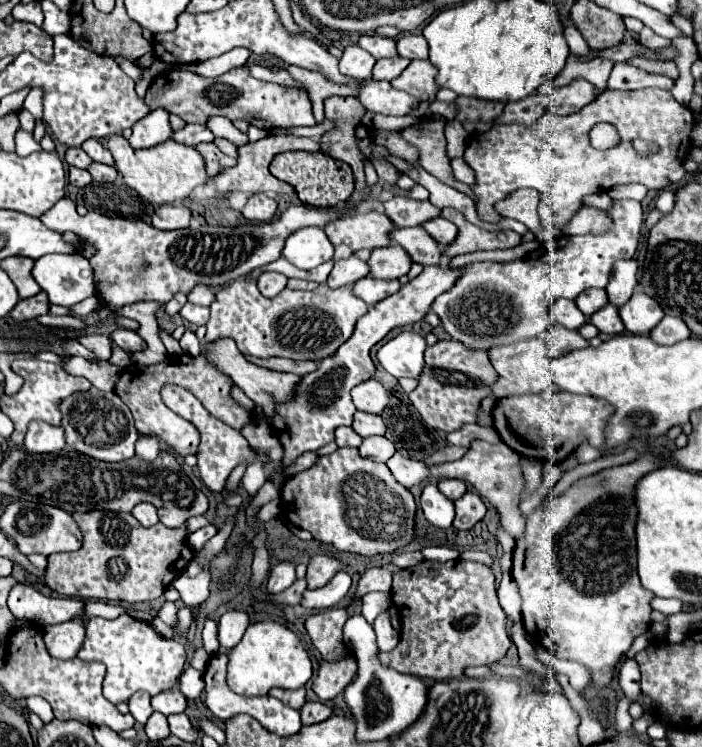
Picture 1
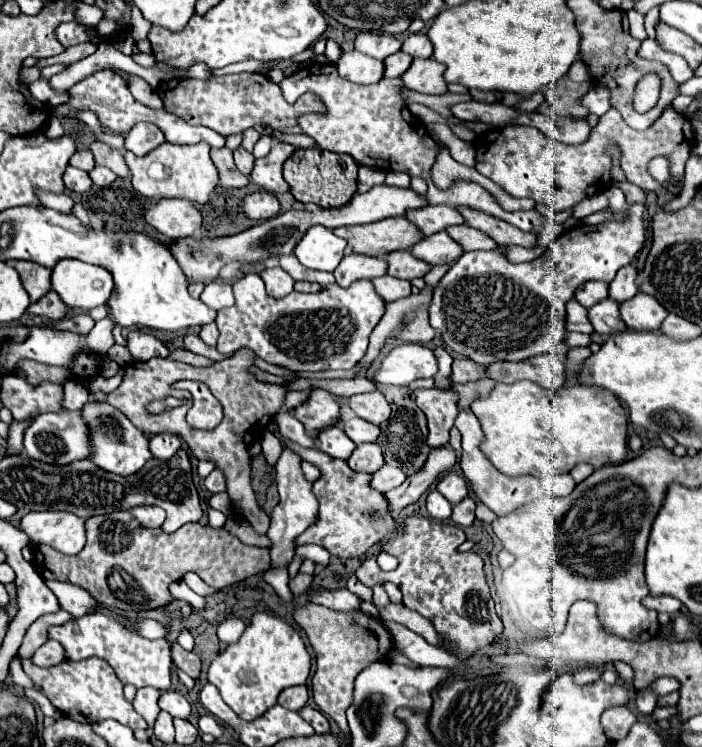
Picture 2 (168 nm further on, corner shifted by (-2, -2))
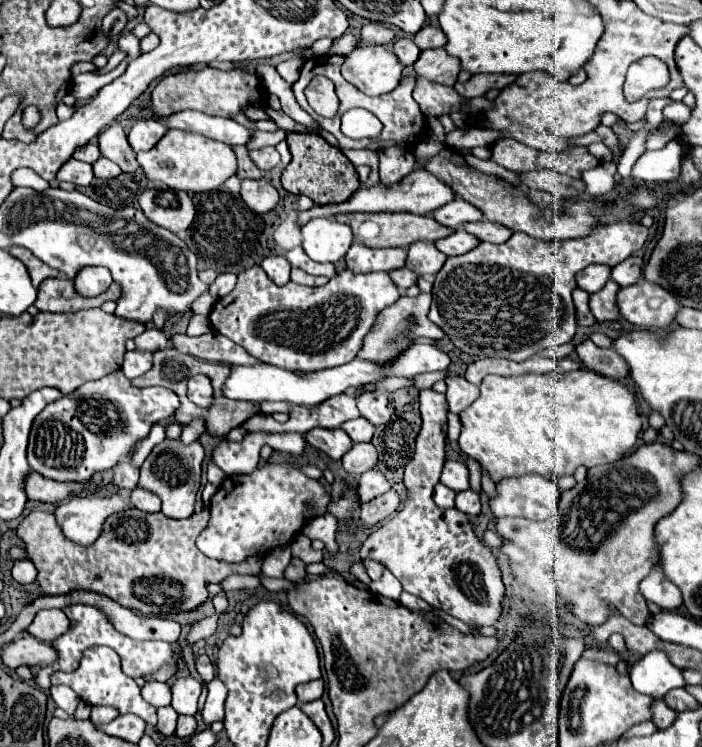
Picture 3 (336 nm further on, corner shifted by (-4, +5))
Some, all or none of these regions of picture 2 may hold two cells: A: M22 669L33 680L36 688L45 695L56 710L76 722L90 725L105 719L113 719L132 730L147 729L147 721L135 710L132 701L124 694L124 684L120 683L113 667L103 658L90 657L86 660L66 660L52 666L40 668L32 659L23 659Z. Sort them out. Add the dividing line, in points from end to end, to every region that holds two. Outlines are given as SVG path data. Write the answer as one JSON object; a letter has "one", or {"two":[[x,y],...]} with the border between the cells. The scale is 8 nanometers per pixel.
{"A":"one"}

